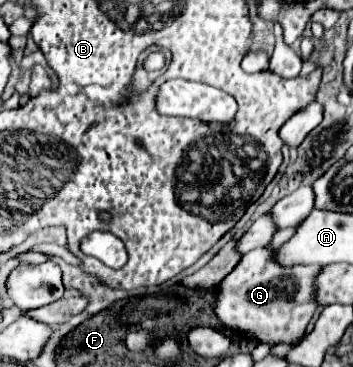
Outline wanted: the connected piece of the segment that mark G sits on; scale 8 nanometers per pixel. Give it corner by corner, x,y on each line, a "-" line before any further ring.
258,247
242,255
232,273
218,283
218,295
216,301
212,301
212,311
218,323
244,339
256,339
266,345
288,343
296,347
304,339
308,321
318,307
310,301
314,295
310,281
314,281
314,273
318,273
318,269
320,267
316,265
294,265
284,269
274,261
274,251

